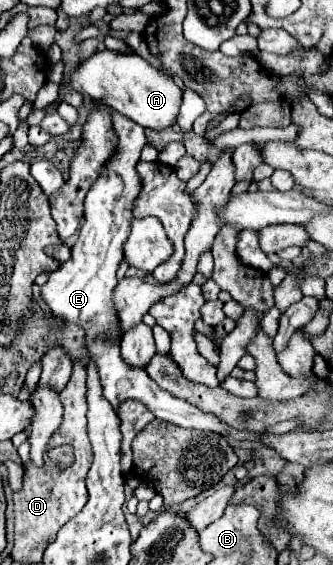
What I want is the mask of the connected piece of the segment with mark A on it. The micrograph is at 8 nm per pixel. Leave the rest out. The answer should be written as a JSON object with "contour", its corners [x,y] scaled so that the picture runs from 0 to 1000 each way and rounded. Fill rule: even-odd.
{"contour":[[[330,87],[288,90],[258,108],[234,112],[198,150],[186,158],[216,158],[234,165],[258,165],[276,175],[294,175],[336,193],[360,196],[372,207],[408,214],[438,228],[492,228],[511,225],[523,207],[535,204],[547,161],[529,154],[517,136],[462,122],[438,104],[408,94],[348,94]]]}

